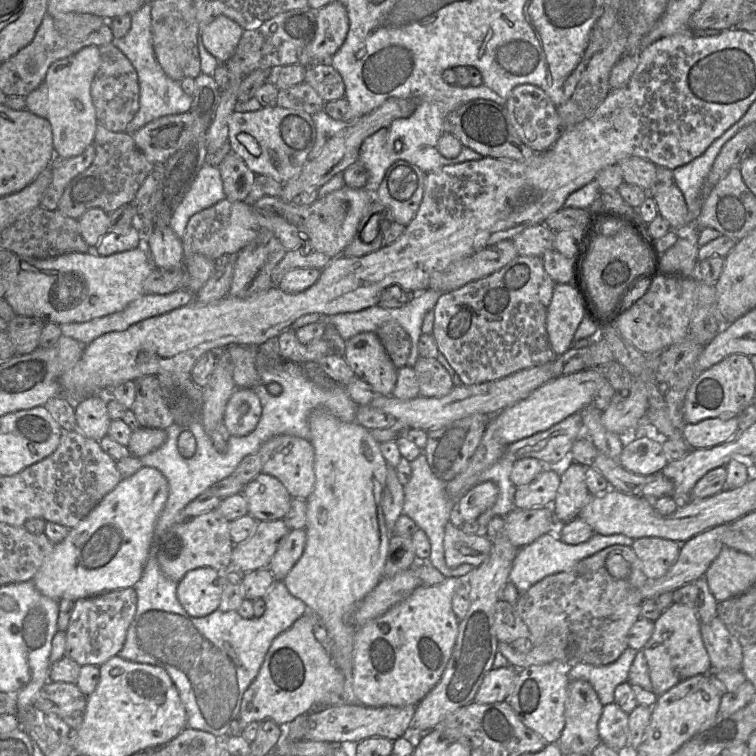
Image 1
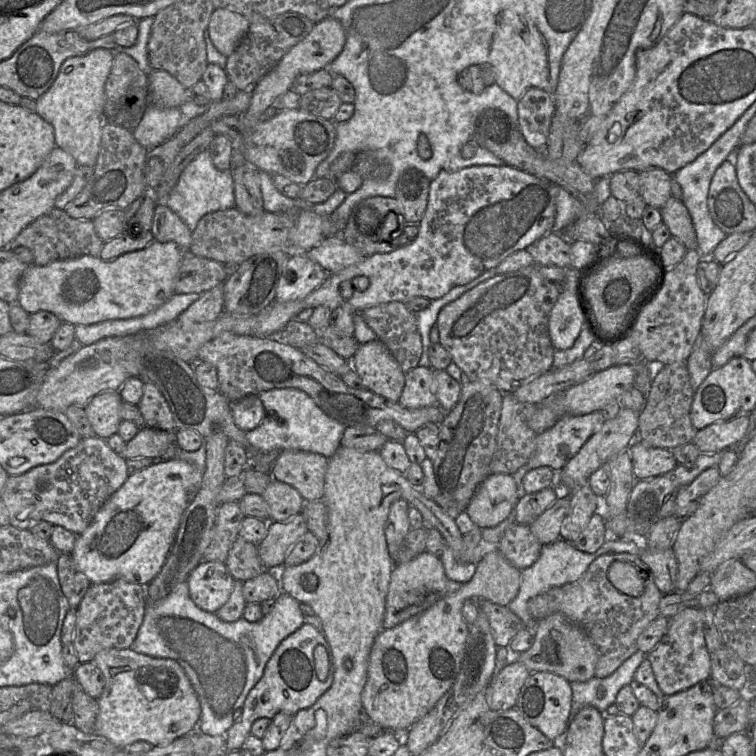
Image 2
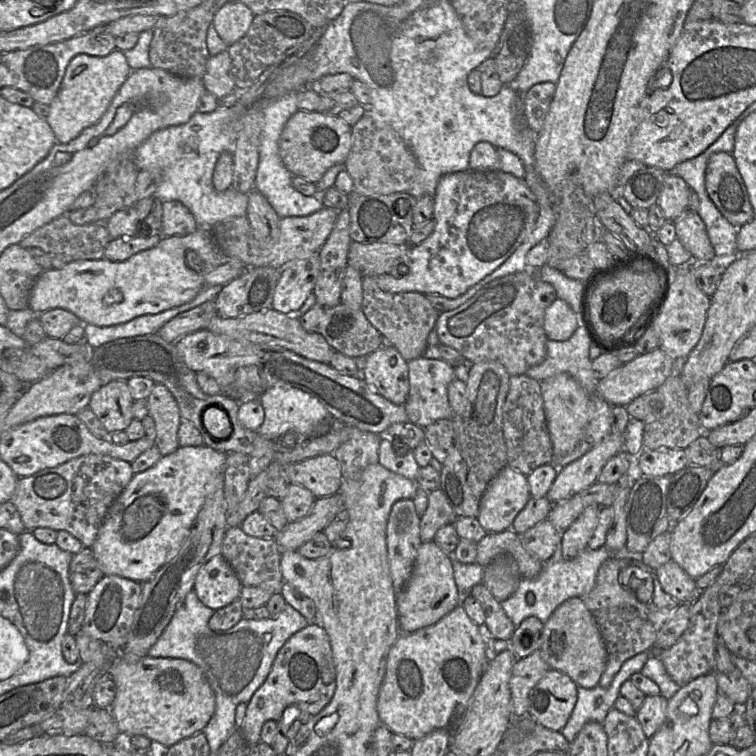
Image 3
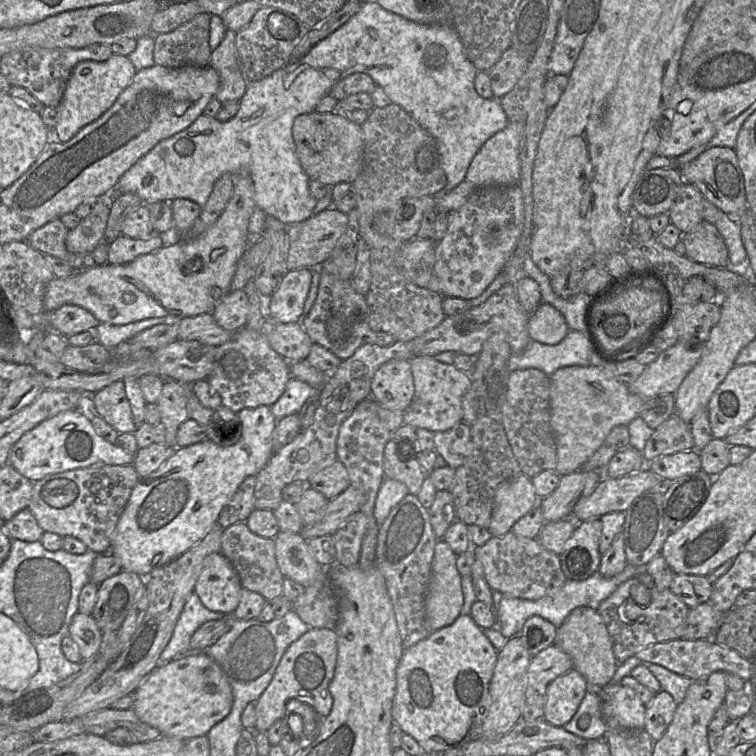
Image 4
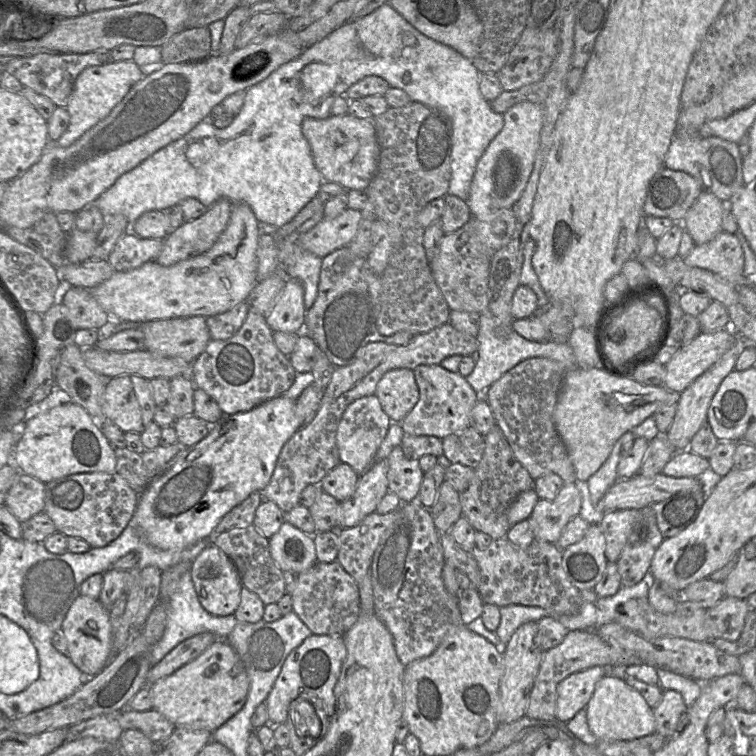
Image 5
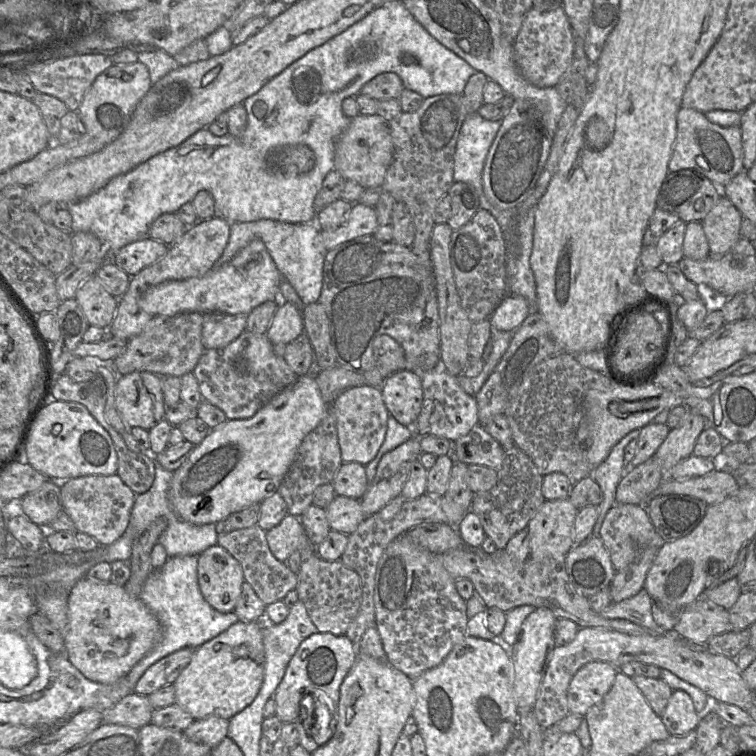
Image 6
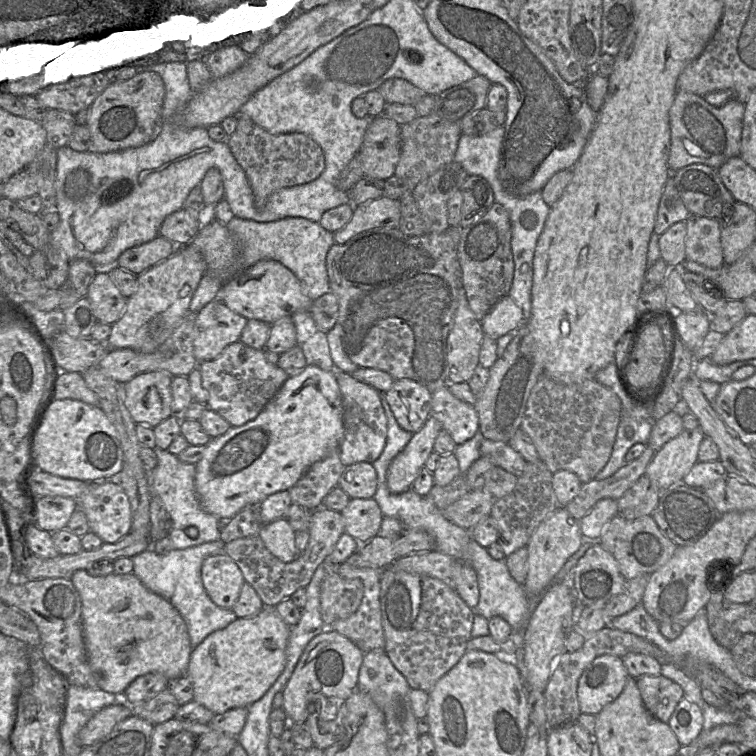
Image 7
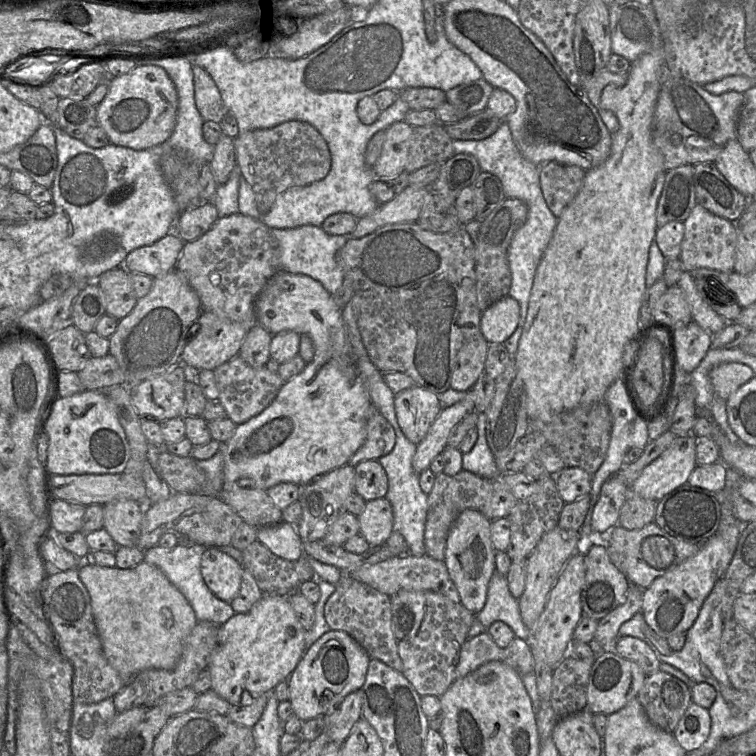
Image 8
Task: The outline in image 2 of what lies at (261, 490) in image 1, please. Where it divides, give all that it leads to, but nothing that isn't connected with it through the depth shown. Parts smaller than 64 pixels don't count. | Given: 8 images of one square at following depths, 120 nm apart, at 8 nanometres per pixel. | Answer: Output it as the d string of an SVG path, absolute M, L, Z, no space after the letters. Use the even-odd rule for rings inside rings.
M271 479L262 496L269 506L270 521L285 521L301 513L305 499L293 486Z

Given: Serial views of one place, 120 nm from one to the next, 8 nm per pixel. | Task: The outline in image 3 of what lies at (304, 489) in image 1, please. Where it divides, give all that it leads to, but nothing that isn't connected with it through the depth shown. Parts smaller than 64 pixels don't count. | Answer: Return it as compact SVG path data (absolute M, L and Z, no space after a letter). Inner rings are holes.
M333 454L283 465L283 477L307 488L316 498L336 494L343 480L340 464Z

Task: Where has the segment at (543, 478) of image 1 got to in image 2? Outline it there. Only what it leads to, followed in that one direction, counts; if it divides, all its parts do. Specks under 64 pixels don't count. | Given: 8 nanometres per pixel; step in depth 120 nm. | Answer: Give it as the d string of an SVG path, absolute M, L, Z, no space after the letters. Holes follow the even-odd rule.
M549 486L534 493L523 493L514 508L514 520L529 525L551 506L558 497L558 486Z

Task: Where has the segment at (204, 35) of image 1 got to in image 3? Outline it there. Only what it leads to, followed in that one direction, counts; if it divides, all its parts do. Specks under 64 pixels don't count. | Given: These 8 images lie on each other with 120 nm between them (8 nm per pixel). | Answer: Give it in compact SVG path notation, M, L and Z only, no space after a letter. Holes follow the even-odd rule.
M229 1L216 12L212 24L219 37L230 46L245 36L254 16L245 4Z

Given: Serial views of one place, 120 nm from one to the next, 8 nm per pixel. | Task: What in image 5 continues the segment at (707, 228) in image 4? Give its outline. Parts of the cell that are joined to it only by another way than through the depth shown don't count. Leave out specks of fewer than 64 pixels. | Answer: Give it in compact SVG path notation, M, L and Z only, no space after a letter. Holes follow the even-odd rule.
M719 232L710 241L695 245L683 258L690 267L709 270L722 277L744 275L744 252L734 233Z

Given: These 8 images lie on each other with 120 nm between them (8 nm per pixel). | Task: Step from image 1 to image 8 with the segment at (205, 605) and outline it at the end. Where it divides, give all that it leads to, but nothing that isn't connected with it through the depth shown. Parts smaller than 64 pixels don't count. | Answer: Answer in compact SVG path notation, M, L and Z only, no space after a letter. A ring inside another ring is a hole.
M210 546L201 559L201 574L211 592L228 603L240 589L243 566L222 552L216 546Z

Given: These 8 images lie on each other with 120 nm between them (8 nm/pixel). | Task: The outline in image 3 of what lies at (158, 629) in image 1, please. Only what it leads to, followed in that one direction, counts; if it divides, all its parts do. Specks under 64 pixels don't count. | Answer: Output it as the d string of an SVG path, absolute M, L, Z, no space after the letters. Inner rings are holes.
M194 590L190 591L182 604L177 608L170 623L157 642L150 648L148 656L164 658L181 658L195 663L203 671L210 687L215 694L215 712L202 731L209 743L211 752L217 752L228 737L237 729L235 723L236 708L240 703L248 703L256 690L268 677L278 651L295 633L305 628L309 622L290 604L277 615L266 619L253 619L246 615L231 629L213 631L208 622L216 611L205 606Z

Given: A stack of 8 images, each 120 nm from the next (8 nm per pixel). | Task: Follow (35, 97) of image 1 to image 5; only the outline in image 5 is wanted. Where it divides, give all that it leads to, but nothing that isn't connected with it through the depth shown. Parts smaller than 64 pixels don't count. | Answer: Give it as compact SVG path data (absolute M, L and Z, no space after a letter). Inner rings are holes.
M133 60L109 61L101 66L85 68L76 78L66 106L70 115L70 124L63 135L52 143L60 147L72 145L86 131L106 118L143 76L139 66Z

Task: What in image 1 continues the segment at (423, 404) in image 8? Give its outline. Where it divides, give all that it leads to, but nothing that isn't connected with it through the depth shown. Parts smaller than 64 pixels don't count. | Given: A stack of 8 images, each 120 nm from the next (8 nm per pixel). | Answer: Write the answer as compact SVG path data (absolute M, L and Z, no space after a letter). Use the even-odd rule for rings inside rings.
M361 332L346 340L343 356L356 377L380 394L392 396L397 381L397 368L377 334Z

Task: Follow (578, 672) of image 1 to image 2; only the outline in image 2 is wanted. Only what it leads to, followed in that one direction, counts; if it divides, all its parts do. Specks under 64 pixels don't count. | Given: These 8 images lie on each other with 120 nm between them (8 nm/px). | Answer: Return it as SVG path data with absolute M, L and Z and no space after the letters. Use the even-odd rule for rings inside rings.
M638 650L608 677L594 676L586 682L571 682L572 707L569 722L586 706L592 706L604 713L615 703L619 690L632 682L634 673L645 657L647 654Z

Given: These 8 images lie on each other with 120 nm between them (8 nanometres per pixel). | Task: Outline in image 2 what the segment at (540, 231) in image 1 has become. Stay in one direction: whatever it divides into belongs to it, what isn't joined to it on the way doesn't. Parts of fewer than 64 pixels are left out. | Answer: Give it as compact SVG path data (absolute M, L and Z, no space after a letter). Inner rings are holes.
M549 232L526 249L535 265L552 265L567 268L571 265L571 242L560 234Z

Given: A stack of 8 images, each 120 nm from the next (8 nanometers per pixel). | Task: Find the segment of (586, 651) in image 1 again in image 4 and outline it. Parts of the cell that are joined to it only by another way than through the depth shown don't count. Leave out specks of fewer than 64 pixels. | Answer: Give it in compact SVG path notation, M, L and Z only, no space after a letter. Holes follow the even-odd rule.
M642 574L638 576L637 579L651 592L651 602L648 606L644 607L646 609L644 617L640 617L632 623L626 623L619 616L619 607L630 597L630 588L633 584L633 581L630 580L621 583L597 608L597 612L602 617L612 639L612 647L617 666L649 645L681 639L684 633L686 618L690 610L690 608L669 589L657 589L650 574Z

